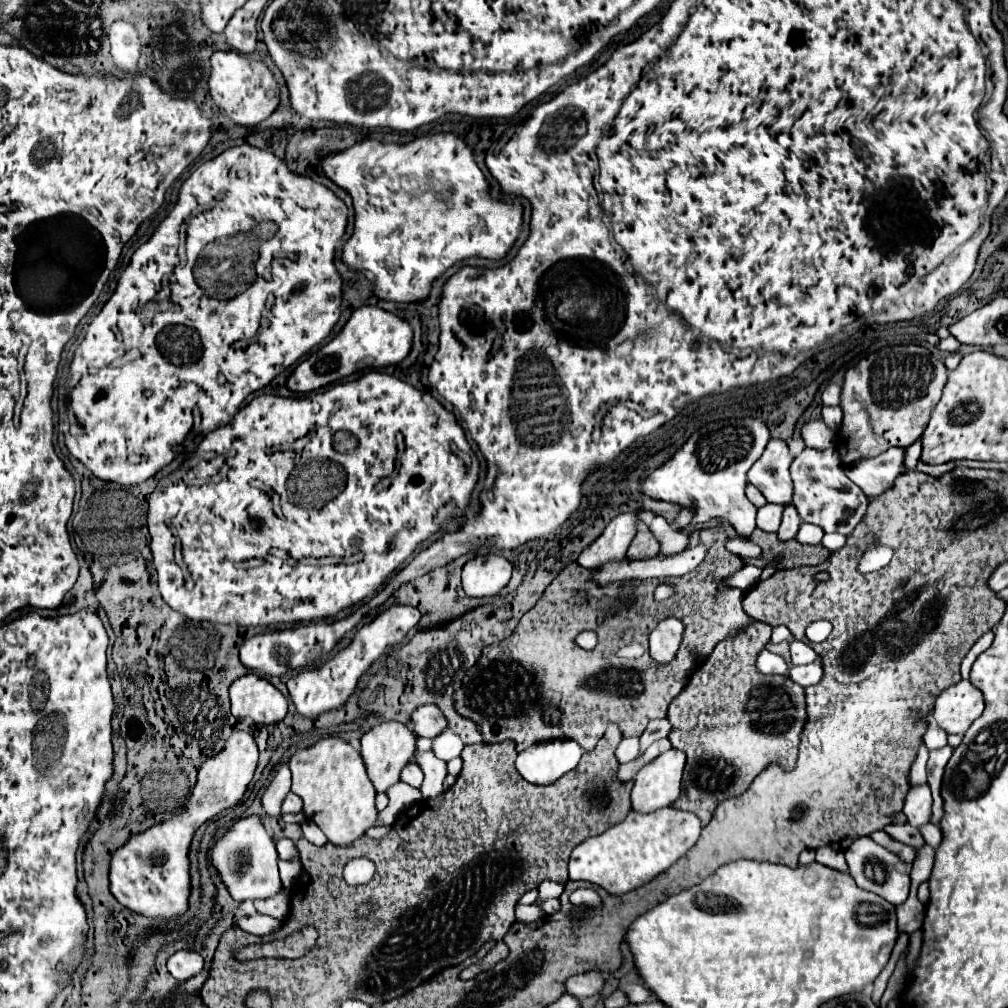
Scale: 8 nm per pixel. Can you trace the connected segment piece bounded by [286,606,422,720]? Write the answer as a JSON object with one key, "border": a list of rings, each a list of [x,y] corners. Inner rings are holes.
{"border":[[[392,606],[392,608],[384,610],[376,620],[362,626],[356,632],[352,644],[348,648],[340,650],[336,656],[332,656],[322,668],[300,672],[300,674],[292,676],[286,686],[288,686],[290,698],[292,698],[298,714],[302,718],[312,720],[324,712],[334,712],[340,706],[344,706],[348,702],[348,698],[356,692],[356,686],[358,686],[360,678],[368,672],[368,668],[386,652],[386,648],[400,644],[408,636],[408,632],[414,626],[418,626],[420,618],[422,618],[422,614],[414,606]]]}

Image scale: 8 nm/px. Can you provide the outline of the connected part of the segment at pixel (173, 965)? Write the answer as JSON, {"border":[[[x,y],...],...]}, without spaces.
{"border":[[[180,950],[174,956],[170,956],[167,961],[167,969],[172,972],[172,976],[178,981],[187,981],[204,968],[204,960],[198,952],[190,950]]]}

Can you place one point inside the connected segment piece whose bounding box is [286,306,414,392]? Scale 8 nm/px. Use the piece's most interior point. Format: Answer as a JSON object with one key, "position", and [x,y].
{"position":[373,338]}

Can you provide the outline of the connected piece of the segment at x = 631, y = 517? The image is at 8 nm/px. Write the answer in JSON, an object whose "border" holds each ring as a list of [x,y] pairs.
{"border":[[[642,508],[610,520],[606,530],[596,538],[594,544],[590,544],[578,556],[576,562],[586,568],[596,568],[606,562],[624,560],[626,550],[628,550],[632,538],[636,536],[636,526],[640,522],[640,514],[642,514]]]}

